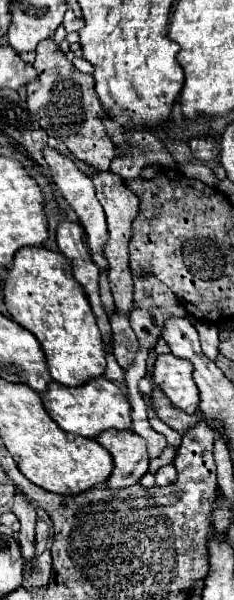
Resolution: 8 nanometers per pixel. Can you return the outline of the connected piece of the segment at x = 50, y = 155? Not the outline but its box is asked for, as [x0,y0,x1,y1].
[44,147,108,271]

